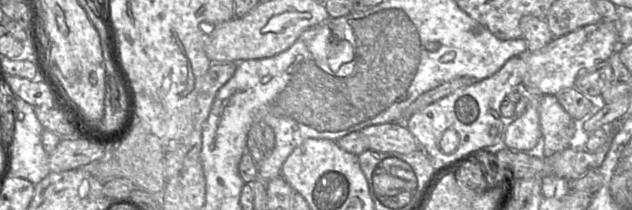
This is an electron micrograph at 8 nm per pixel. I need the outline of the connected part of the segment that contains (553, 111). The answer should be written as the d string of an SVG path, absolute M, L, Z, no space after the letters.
M542 96L538 112L544 156L549 157L570 147L576 132L576 121L563 109L557 97Z

